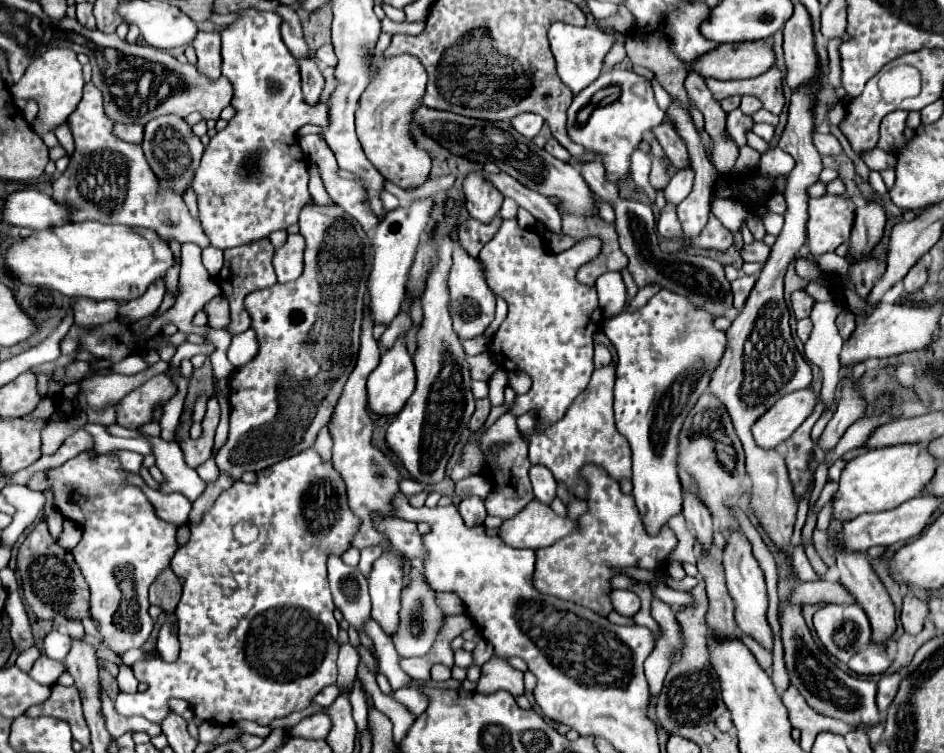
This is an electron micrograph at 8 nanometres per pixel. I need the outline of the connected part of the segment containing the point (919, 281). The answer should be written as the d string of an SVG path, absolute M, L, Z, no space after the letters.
M918 258L918 262L910 268L910 272L904 276L904 286L906 286L906 292L916 292L920 290L924 284L926 284L926 278L928 278L928 272L926 272L926 266L924 266L924 260Z

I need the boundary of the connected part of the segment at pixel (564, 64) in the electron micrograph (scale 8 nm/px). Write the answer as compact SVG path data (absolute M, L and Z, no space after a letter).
M554 22L550 26L548 38L550 38L550 46L558 64L558 76L574 94L590 86L600 76L604 58L616 40L614 36L604 34L600 28L574 28L562 22Z

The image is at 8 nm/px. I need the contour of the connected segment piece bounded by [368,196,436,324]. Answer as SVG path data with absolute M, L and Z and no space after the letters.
M434 196L414 200L408 206L398 206L390 212L386 212L384 220L374 228L374 264L372 274L368 280L368 292L370 292L370 306L372 306L372 318L374 322L388 324L394 320L402 308L404 302L404 290L410 274L410 266L414 262L414 254L418 250L418 244L422 240L422 234L426 232L430 224L430 212L434 208L436 200Z

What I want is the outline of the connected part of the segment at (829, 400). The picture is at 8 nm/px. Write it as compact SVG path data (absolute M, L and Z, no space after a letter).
M834 300L816 302L809 316L814 322L814 330L810 334L810 340L804 344L804 350L806 350L806 358L814 362L824 376L822 394L820 394L824 412L832 408L834 392L840 382L840 350L844 340L838 334L836 318L843 308L842 303Z

